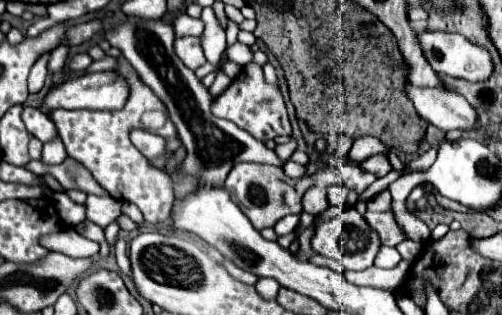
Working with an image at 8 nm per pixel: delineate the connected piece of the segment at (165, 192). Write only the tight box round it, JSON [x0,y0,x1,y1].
[53,55,173,223]

